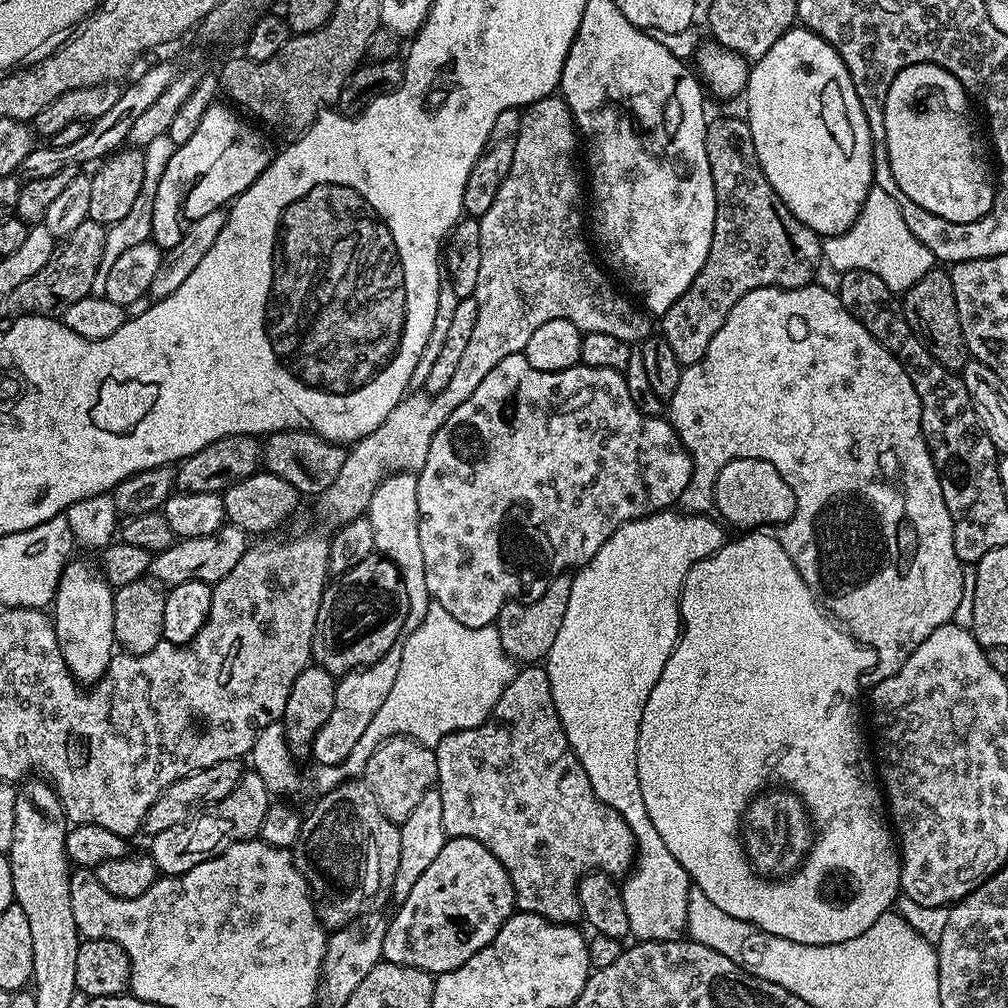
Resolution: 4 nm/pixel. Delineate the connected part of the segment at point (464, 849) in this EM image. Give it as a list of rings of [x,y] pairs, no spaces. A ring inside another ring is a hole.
[[[453,836],[445,839],[438,858],[430,862],[406,902],[387,921],[382,957],[431,974],[449,972],[486,947],[515,908],[512,883],[498,858],[474,838]]]

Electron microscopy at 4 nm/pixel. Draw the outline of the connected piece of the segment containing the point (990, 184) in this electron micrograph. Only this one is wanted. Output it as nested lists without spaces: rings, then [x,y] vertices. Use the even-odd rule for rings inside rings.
[[[915,64],[906,66],[890,82],[884,107],[894,182],[906,198],[950,222],[983,221],[996,193],[994,164],[989,153],[984,153],[986,140],[976,133],[968,104],[968,90],[951,70],[936,64]]]

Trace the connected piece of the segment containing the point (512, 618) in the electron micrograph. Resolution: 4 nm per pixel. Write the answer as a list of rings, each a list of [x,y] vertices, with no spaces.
[[[571,575],[558,576],[536,600],[510,600],[502,606],[502,610],[496,615],[495,626],[498,638],[502,638],[502,650],[506,650],[511,660],[524,666],[532,666],[547,657],[550,646],[554,646],[554,637],[558,635],[558,626],[562,626],[562,618],[566,618],[571,585]]]

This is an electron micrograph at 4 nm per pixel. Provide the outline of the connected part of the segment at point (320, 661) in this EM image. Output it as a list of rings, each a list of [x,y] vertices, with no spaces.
[[[373,554],[362,558],[358,566],[343,573],[337,582],[329,583],[324,590],[324,597],[320,600],[318,618],[314,626],[312,639],[312,660],[321,668],[325,668],[330,675],[337,678],[356,668],[365,668],[368,664],[378,662],[401,639],[404,632],[404,623],[408,613],[408,599],[406,586],[400,577],[400,571],[392,560]]]

